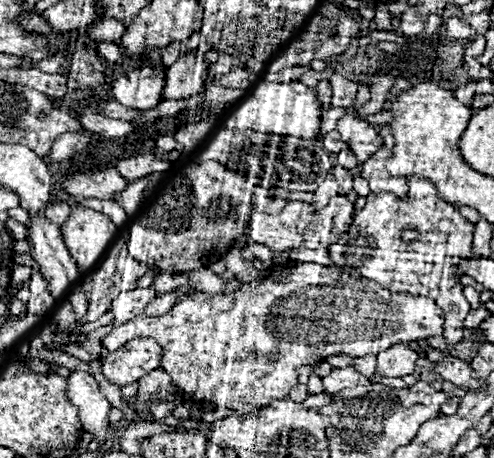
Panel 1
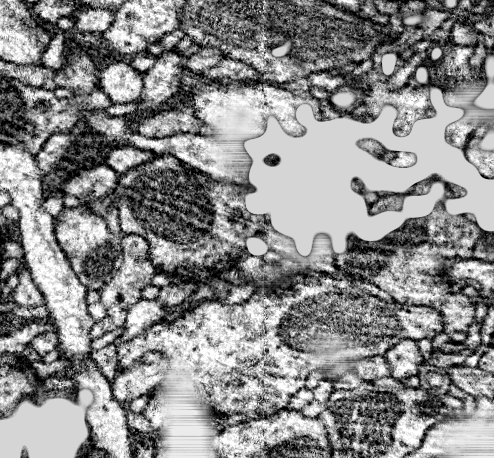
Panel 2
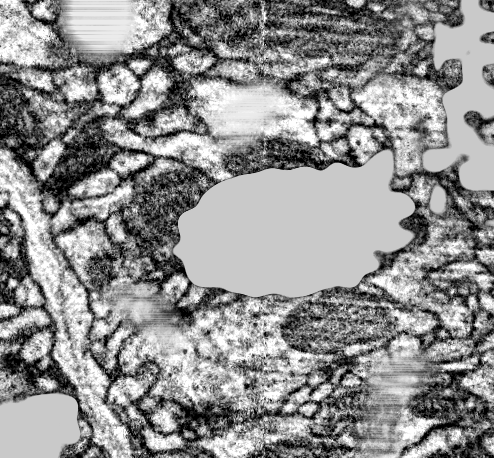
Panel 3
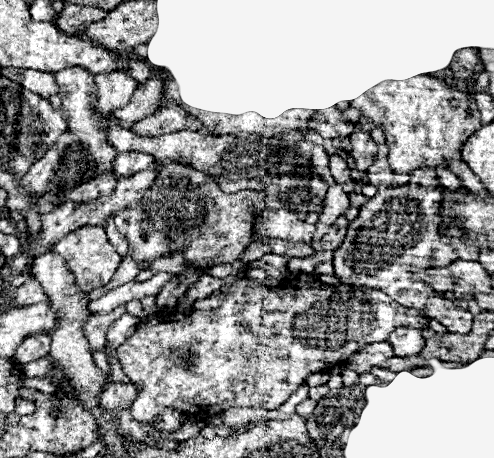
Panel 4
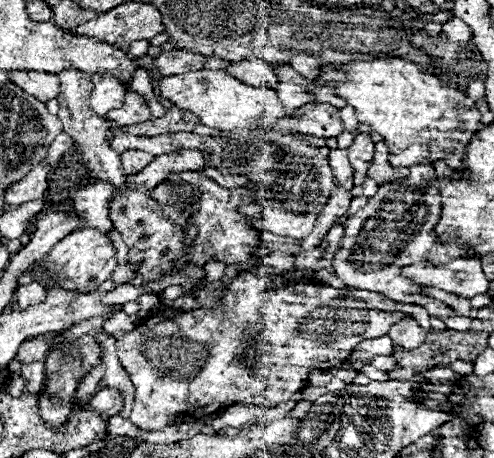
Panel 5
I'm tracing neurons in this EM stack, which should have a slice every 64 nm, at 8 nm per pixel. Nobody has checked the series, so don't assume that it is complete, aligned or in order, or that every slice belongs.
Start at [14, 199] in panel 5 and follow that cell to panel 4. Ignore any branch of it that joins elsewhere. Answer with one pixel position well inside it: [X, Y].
[38, 177]

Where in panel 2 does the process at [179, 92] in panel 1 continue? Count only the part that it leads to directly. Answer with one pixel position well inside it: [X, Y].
[162, 82]

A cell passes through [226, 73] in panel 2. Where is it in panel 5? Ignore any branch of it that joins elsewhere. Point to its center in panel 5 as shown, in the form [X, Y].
[255, 72]

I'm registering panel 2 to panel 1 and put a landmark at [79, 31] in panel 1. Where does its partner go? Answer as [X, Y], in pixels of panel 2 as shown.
[69, 23]

